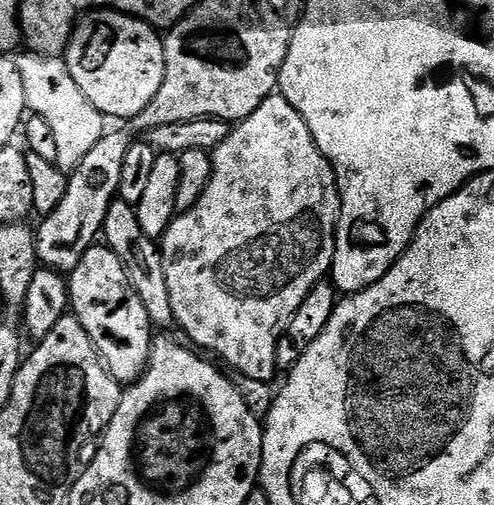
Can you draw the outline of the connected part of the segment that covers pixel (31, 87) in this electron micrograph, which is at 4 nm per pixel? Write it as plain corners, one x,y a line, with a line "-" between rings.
26,54
18,56
17,62
21,85
25,85
27,111
31,115
45,117
45,122
52,127
53,141
57,144
55,166
60,171
70,173
77,169
77,165
81,165
81,160
93,150
93,145
101,141
101,137
108,130
108,120
97,109
97,105
93,105
93,101
89,101
89,97
81,93
81,85
73,81
73,73
69,73
66,58

